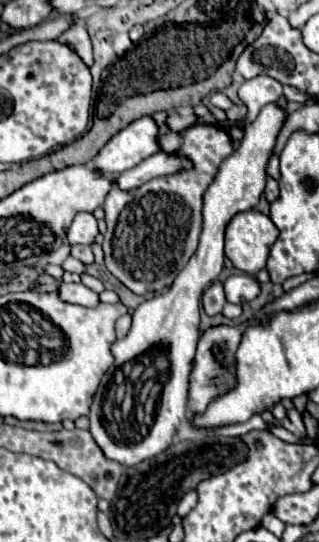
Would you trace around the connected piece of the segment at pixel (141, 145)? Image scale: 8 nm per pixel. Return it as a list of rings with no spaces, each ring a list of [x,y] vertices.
[[[145,116],[131,122],[109,140],[93,158],[93,168],[103,176],[115,176],[137,166],[157,150],[157,126],[153,118]]]

